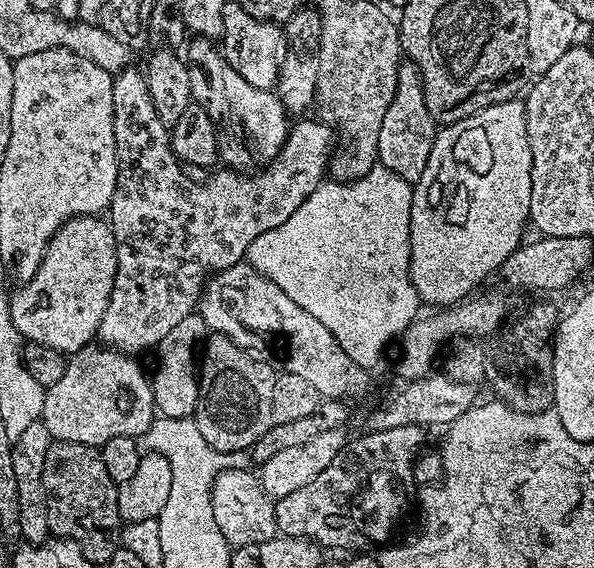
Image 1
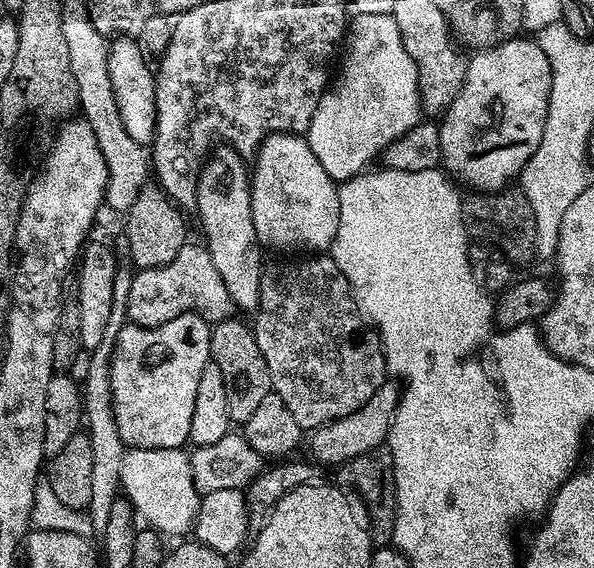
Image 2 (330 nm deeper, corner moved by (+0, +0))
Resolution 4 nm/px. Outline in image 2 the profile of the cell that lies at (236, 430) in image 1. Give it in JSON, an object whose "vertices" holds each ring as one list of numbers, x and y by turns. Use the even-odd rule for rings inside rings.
{"vertices":[[237,318,223,320,212,328,211,363,222,370,222,382,226,382,226,402,233,422,243,422,258,410,262,398,272,392,272,379,266,366,266,358,262,358,262,350,258,350,255,331,248,328]]}

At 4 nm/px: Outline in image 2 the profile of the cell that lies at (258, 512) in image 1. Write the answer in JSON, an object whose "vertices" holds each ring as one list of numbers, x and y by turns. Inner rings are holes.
{"vertices":[[129,447,125,451,124,457,122,458,122,474,120,475,120,486,123,492,123,495,130,501,133,506,133,509,141,521,149,528,155,528,157,532,163,534,165,537,168,536,180,536,176,538,184,538,184,536,193,531,196,515,200,509,200,498,201,494,198,489,194,486,194,478,192,477,192,462,189,456,189,453,185,451,184,448,134,448]]}

